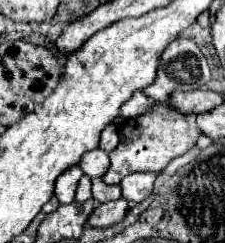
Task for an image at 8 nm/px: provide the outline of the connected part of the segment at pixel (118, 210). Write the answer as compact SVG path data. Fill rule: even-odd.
M120 197L116 201L100 203L100 207L96 207L94 213L90 215L88 223L92 227L110 227L110 225L116 225L116 223L120 223L126 217L128 209L130 209L130 203L124 197Z

